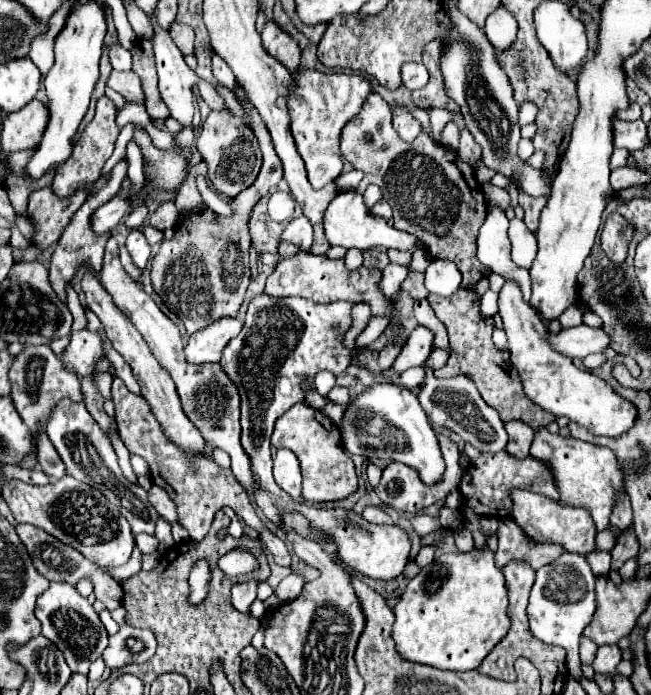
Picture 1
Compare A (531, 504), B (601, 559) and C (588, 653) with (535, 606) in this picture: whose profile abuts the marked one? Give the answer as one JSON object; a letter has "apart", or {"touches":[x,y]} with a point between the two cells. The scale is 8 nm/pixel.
{"A":{"touches":[576,553]},"B":{"touches":[590,567]},"C":{"touches":[578,650]}}

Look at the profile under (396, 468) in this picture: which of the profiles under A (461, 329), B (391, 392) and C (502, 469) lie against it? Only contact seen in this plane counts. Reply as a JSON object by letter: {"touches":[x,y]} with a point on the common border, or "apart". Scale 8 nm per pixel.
{"A":"apart","B":{"touches":[417,471]},"C":{"touches":[460,479]}}

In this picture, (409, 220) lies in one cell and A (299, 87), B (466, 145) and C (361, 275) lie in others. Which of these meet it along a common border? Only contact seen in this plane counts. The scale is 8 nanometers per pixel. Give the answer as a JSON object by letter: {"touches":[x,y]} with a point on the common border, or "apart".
{"A":{"touches":[346,123]},"B":{"touches":[462,159]},"C":"apart"}

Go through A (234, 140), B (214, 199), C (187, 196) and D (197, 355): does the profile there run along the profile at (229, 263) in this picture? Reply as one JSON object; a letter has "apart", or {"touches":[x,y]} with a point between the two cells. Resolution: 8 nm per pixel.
{"A":{"touches":[260,167]},"B":{"touches":[220,213]},"C":{"touches":[190,209]},"D":{"touches":[213,322]}}

